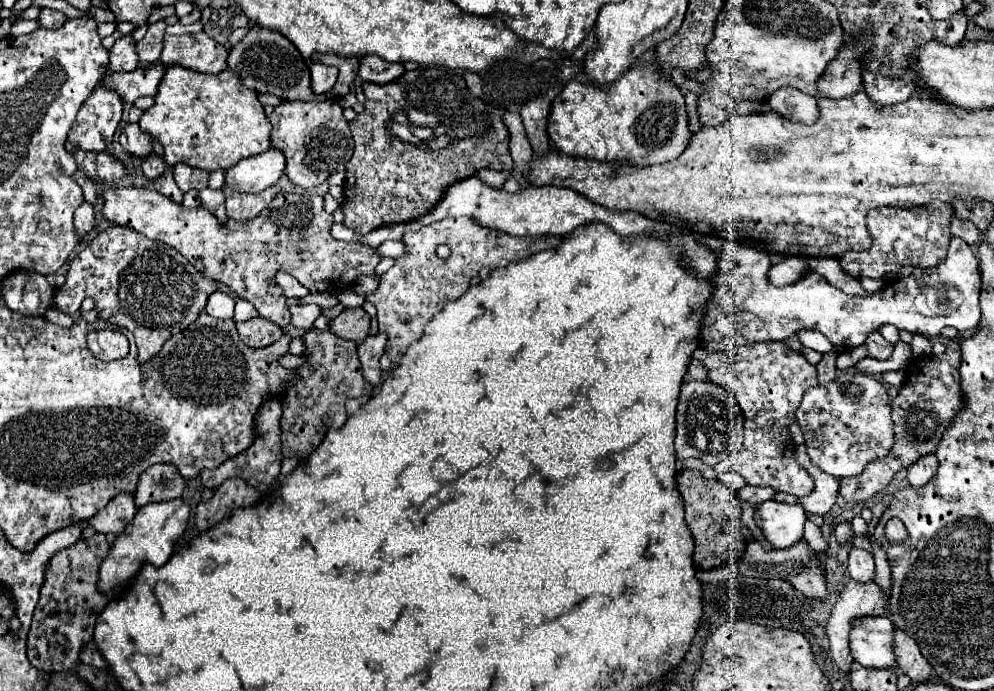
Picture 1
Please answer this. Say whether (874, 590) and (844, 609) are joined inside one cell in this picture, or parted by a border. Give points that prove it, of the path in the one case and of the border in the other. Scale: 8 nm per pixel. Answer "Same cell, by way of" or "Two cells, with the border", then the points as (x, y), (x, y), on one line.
Same cell, by way of (863, 610)

